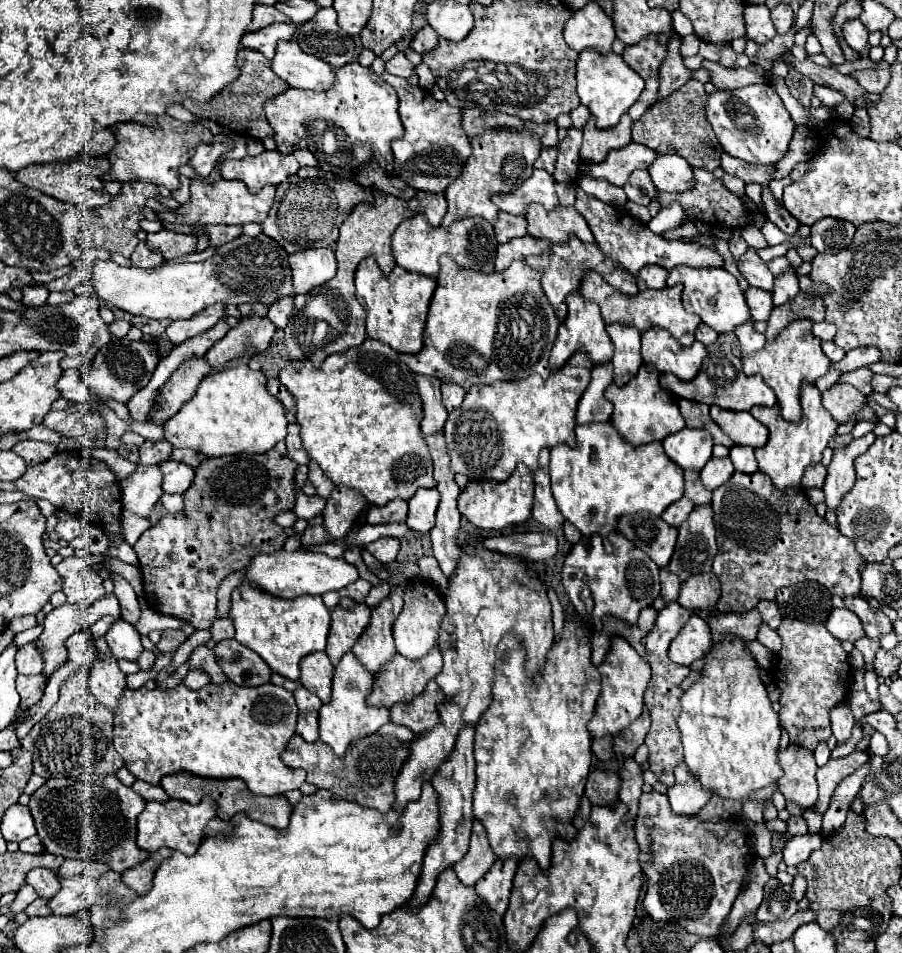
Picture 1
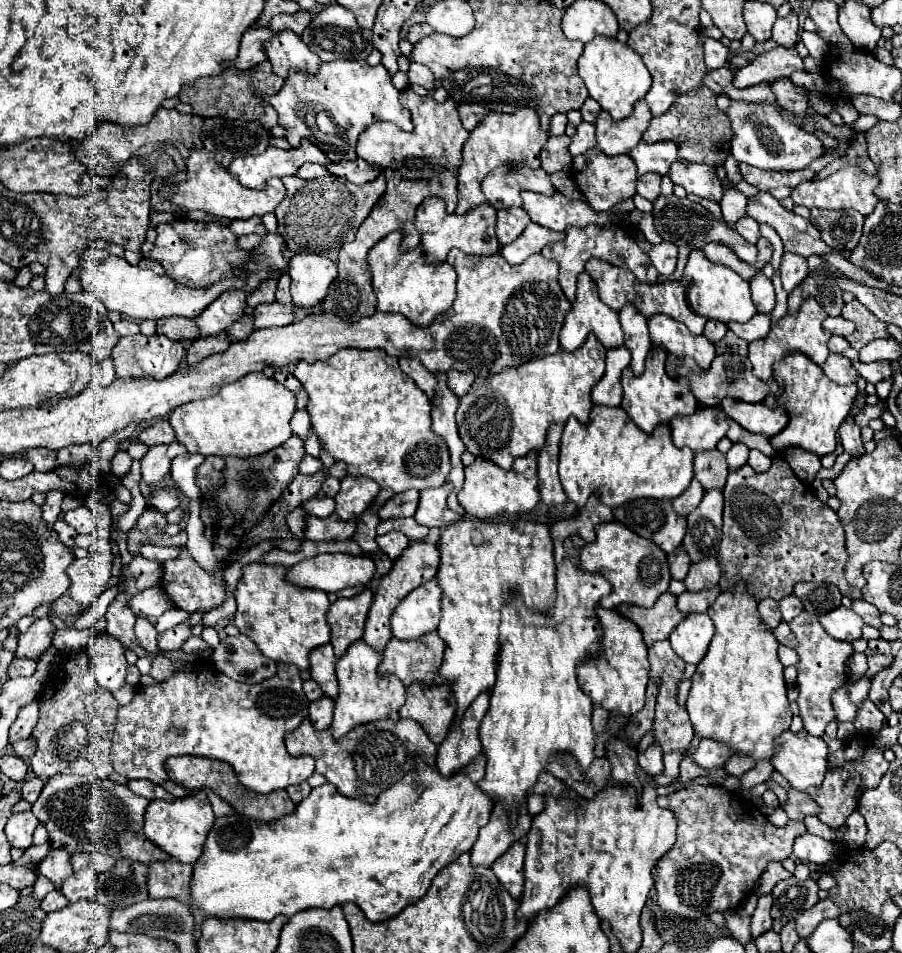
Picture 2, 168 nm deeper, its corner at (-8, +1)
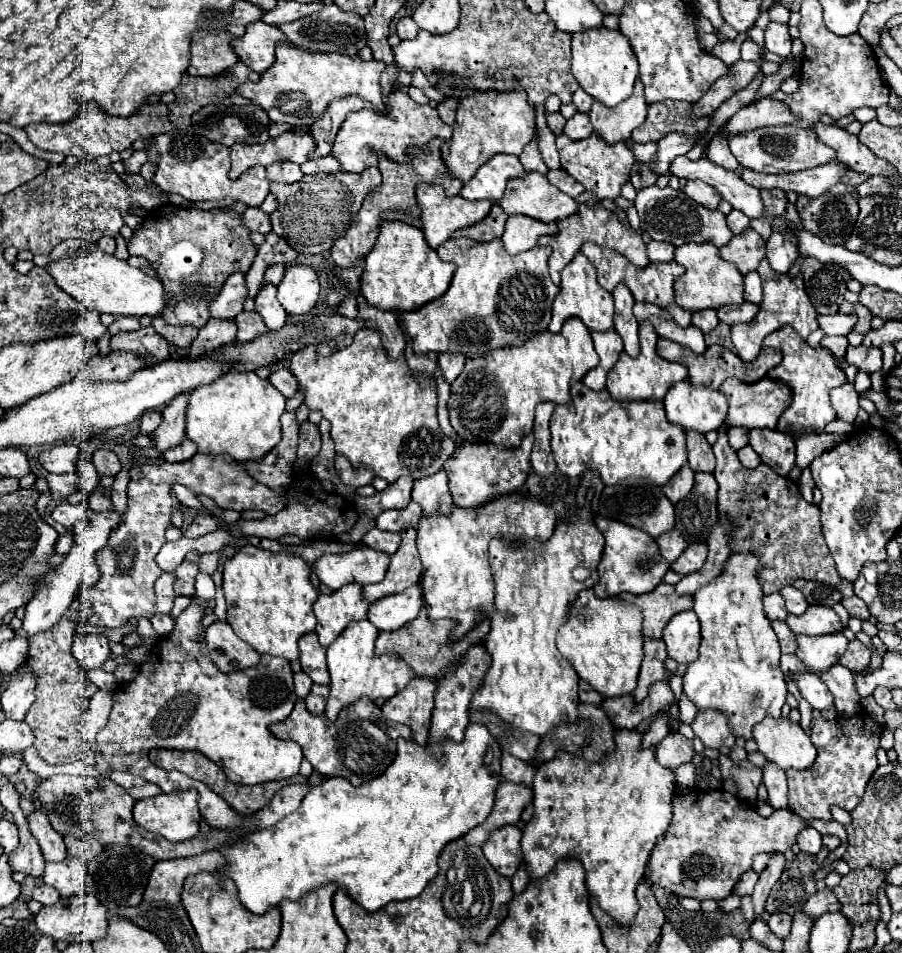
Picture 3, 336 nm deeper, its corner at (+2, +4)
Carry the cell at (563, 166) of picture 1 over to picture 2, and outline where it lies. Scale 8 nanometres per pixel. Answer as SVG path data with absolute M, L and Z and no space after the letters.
M581 122L577 126L577 132L575 136L571 138L571 156L579 156L583 154L585 150L593 148L595 146L595 124L589 124L589 122Z

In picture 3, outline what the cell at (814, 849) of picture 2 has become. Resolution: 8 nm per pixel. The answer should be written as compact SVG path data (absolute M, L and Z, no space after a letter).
M805 827L799 835L797 835L797 849L801 853L809 853L809 855L815 855L819 853L821 849L821 835L813 829L813 827Z

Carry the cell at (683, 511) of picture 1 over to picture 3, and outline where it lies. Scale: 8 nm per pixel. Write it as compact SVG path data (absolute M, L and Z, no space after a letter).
M683 465L683 469L677 471L675 477L669 479L667 485L663 485L663 493L667 495L667 499L669 499L671 503L677 503L677 501L681 501L683 497L687 497L687 493L689 493L691 487L693 487L693 475L695 475L695 473L689 469L689 465Z

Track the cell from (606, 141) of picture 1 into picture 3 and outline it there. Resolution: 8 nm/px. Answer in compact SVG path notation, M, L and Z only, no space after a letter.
M641 81L635 83L633 95L621 101L617 107L605 107L595 101L589 111L589 117L595 135L601 137L607 145L627 141L631 137L631 131L639 127L647 117L647 103L643 99Z

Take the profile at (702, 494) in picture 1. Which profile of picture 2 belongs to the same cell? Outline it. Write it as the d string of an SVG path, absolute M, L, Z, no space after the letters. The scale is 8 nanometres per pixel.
M717 448L711 452L697 452L695 454L695 478L701 482L701 486L707 488L723 488L727 480L727 460L725 454L721 454Z

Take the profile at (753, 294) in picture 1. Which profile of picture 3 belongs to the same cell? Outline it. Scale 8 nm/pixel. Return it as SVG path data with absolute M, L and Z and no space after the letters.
M751 271L745 275L745 301L759 305L763 299L763 287L757 271Z

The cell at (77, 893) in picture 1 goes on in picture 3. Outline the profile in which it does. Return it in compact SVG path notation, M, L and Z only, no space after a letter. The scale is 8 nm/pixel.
M67 857L61 863L47 863L43 881L59 891L61 897L71 897L83 891L85 861L81 857Z

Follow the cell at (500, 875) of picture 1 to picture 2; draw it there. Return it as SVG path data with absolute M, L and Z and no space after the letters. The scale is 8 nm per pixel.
M515 842L499 860L495 860L495 864L491 866L495 876L503 882L503 886L507 888L507 892L513 898L519 898L523 892L523 858L525 858L525 844L523 842Z

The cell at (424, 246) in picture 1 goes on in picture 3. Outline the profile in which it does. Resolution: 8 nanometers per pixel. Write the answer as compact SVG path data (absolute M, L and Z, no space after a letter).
M419 183L417 185L417 203L421 207L421 223L423 223L423 235L425 241L431 249L437 249L441 243L451 239L451 235L457 229L465 229L469 225L475 225L477 221L485 219L491 209L491 201L467 201L459 195L455 197L445 197L443 187L439 185L429 185L429 183Z

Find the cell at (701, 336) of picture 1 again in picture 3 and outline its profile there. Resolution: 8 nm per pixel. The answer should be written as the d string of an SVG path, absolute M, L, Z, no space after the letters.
M713 309L701 311L701 313L695 313L695 315L693 315L693 325L695 325L697 329L701 329L703 333L713 331L713 329L717 327L717 323L719 323L719 319L717 319L717 313L715 313Z

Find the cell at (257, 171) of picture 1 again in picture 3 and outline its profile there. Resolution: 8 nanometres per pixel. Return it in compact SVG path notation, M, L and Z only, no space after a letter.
M283 133L275 139L269 139L261 145L233 145L231 147L231 171L229 177L237 179L247 169L255 165L271 165L277 161L293 161L305 163L309 155L315 151L315 141L311 135L299 133Z

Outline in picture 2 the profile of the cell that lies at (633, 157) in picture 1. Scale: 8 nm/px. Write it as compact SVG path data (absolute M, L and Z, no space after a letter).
M641 142L629 154L637 164L639 176L643 176L647 172L657 172L657 174L665 176L671 170L671 164L679 158L677 148L671 142L655 142L655 144Z

